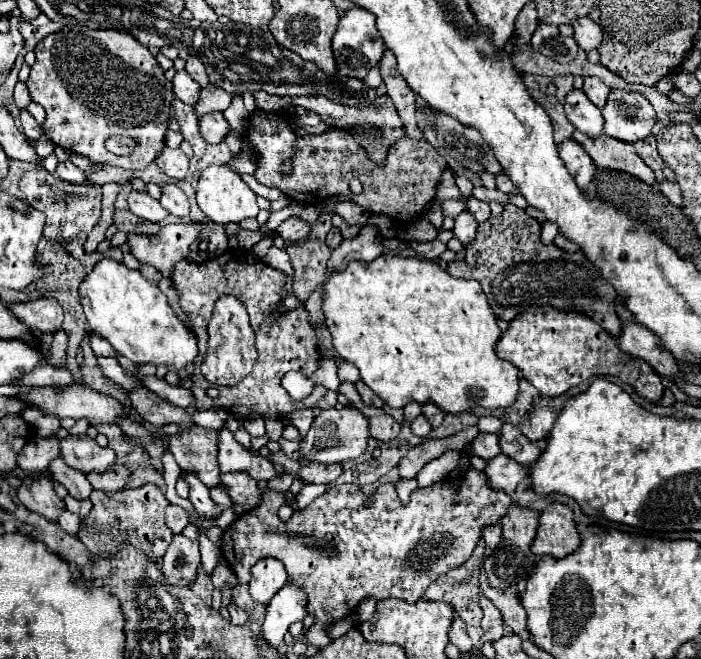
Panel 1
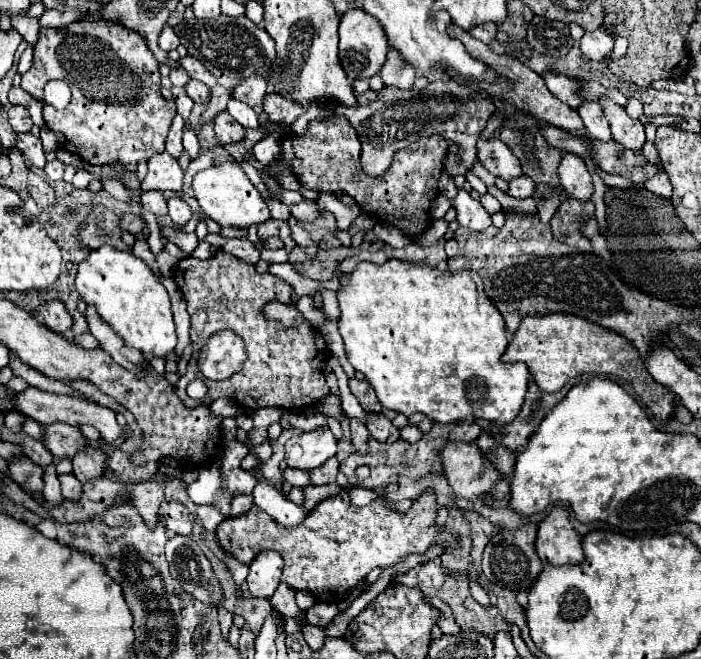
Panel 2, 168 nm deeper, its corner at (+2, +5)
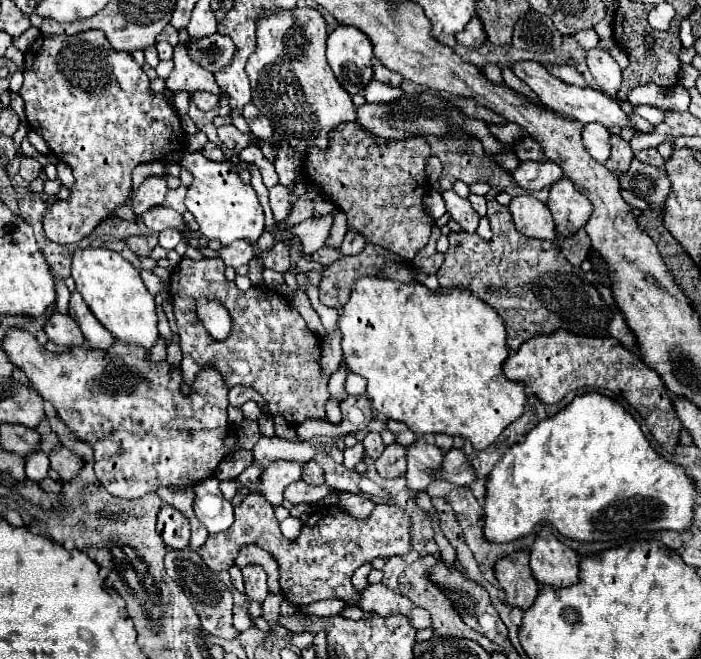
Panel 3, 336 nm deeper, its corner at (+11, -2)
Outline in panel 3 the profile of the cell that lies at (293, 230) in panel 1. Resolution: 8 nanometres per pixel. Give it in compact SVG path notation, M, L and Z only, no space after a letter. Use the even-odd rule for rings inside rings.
M237 240L237 242L233 242L233 244L229 244L229 246L223 246L223 248L219 250L221 260L223 260L227 266L231 266L231 268L239 268L239 266L243 266L243 264L249 264L249 260L251 260L255 254L257 254L257 248L255 248L255 244L251 244L249 240Z

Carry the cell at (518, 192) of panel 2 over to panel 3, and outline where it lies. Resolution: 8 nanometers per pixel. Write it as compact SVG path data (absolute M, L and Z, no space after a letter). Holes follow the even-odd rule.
M515 196L509 204L521 234L555 242L555 224L549 208L533 196Z

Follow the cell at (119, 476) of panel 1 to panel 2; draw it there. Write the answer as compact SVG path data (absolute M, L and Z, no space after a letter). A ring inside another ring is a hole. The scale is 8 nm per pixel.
M94 447L82 449L82 453L76 453L72 457L72 473L80 483L102 477L102 473L104 473L104 453L100 449L94 449Z

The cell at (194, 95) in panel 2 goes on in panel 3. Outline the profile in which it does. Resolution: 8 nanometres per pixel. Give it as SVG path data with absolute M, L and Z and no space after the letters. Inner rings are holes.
M193 92L191 94L191 102L199 108L199 110L211 110L217 102L219 102L219 96L213 96L209 92Z

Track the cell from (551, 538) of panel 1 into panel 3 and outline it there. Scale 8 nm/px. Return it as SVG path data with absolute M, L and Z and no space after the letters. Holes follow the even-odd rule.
M543 526L531 546L531 570L539 584L571 586L579 580L579 558L553 536L549 526Z

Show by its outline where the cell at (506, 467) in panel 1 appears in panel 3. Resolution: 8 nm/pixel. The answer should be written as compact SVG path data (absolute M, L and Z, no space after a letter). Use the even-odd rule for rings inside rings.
M417 438L415 444L407 446L407 484L413 490L427 490L441 472L445 452L425 438Z

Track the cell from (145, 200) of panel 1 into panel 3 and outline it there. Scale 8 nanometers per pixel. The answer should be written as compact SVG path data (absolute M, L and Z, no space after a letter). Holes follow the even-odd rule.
M155 206L155 208L149 208L143 216L141 216L143 224L151 230L151 232L161 232L165 228L177 228L183 232L183 216L167 206Z

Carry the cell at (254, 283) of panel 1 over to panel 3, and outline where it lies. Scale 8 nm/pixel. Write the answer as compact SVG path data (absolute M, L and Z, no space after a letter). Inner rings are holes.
M181 258L177 268L171 272L169 292L173 298L173 312L177 318L181 350L183 350L181 394L189 398L191 390L193 390L193 380L197 378L197 374L205 366L211 366L221 372L225 384L229 388L237 386L237 384L253 388L267 402L267 410L271 412L271 416L281 414L287 420L287 424L291 424L291 426L297 426L307 418L325 418L325 404L329 400L329 392L327 392L327 378L321 374L321 366L319 366L321 346L319 346L317 334L313 334L307 328L301 314L295 308L291 308L289 302L285 298L281 298L275 290L257 286L257 288L249 288L247 292L241 292L233 282L227 282L223 270L225 270L225 264L221 258L203 258L203 260ZM199 298L209 298L209 300L217 300L217 302L225 304L225 308L231 316L231 322L233 322L231 334L225 340L215 340L205 330L201 318L197 316L197 300Z

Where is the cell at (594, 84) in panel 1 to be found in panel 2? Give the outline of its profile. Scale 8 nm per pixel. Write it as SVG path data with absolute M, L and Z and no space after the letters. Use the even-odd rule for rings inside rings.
M600 97L600 105L604 107L604 115L610 121L614 141L620 143L624 149L634 149L634 151L642 149L642 145L646 141L644 125L640 121L628 117L628 113L610 99Z

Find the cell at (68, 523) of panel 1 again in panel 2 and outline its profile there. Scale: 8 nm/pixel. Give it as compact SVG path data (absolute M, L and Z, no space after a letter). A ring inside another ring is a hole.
M50 463L48 467L44 467L44 489L42 489L44 497L48 499L50 505L60 505L62 503L62 493L60 493L60 481L58 481L58 473L56 473L56 463Z

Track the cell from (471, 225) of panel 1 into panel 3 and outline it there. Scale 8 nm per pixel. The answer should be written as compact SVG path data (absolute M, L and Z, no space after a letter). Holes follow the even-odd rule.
M445 190L443 192L443 200L447 204L447 212L451 214L451 218L465 230L465 232L475 232L477 224L479 224L479 216L473 210L471 202L457 196L453 190Z

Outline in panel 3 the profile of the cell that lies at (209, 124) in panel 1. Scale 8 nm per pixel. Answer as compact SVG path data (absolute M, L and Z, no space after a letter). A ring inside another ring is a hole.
M233 124L219 126L217 128L217 136L219 136L219 140L223 142L223 146L233 151L233 154L236 155L238 155L247 144L253 142L249 136L241 134Z

